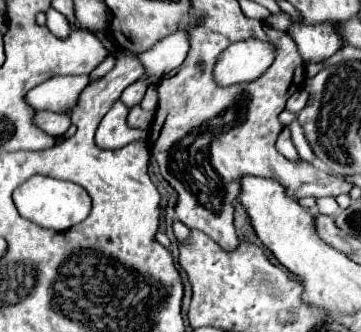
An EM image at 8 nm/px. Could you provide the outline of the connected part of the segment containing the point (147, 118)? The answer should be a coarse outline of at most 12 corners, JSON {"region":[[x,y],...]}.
{"region":[[141,106],[129,110],[129,126],[145,128],[153,124],[155,112]]}

